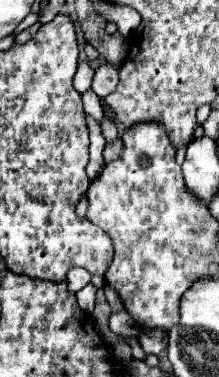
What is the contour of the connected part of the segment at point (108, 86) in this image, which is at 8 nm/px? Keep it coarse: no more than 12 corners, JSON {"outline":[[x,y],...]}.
{"outline":[[100,64],[92,90],[106,98],[118,86],[118,66]]}

